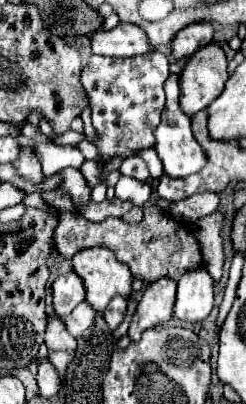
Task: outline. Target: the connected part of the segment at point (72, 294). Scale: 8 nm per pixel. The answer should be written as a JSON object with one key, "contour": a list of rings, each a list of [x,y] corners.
{"contour":[[[75,272],[59,276],[53,282],[51,290],[53,290],[53,310],[59,318],[65,318],[67,314],[71,314],[73,308],[85,300],[83,280]]]}

